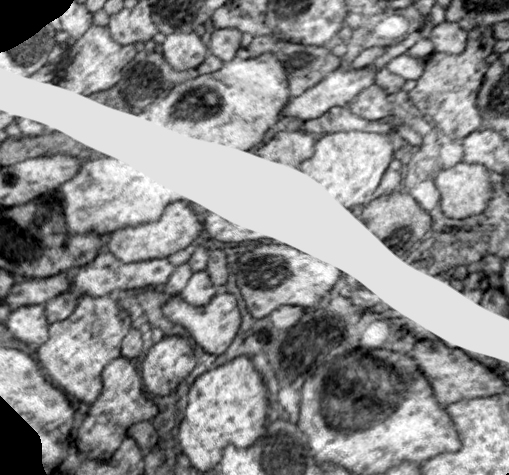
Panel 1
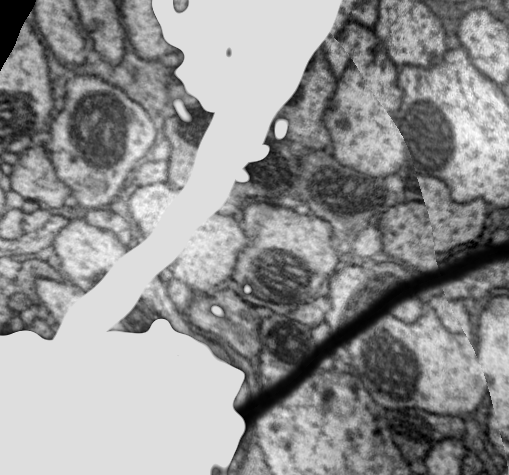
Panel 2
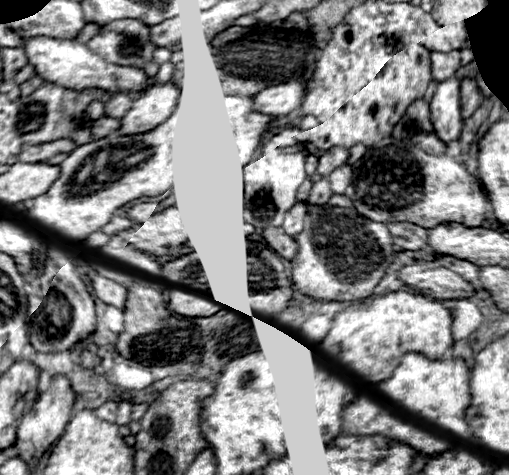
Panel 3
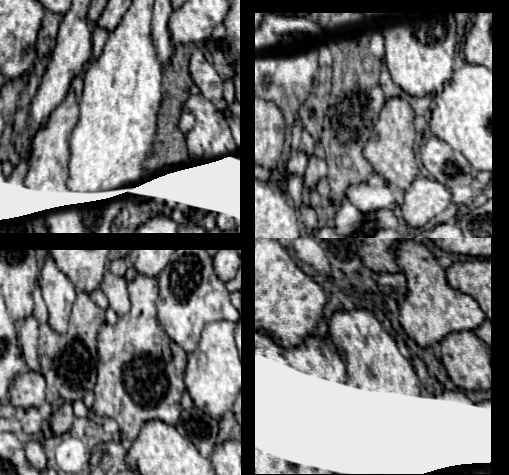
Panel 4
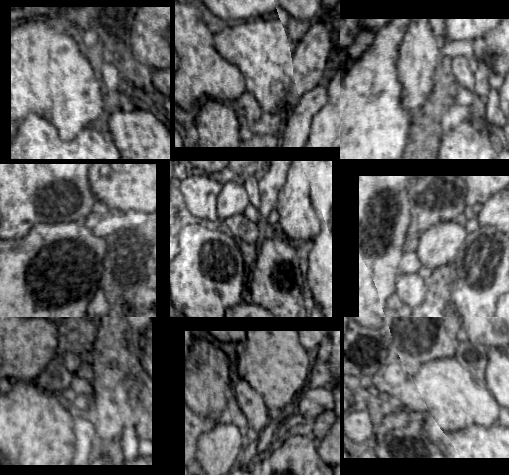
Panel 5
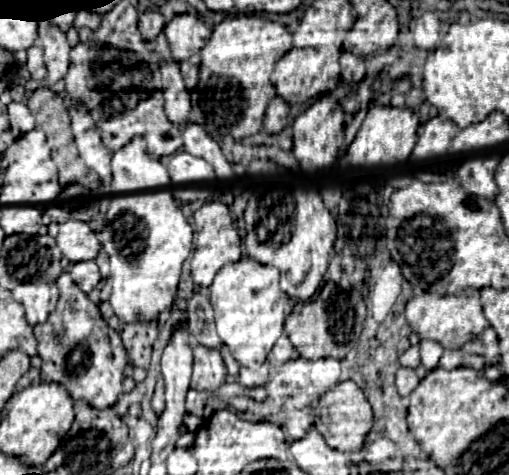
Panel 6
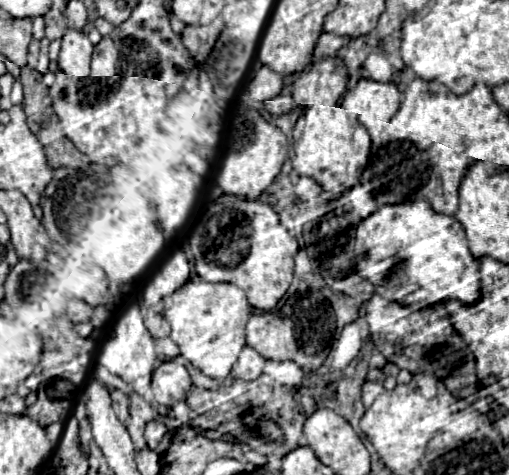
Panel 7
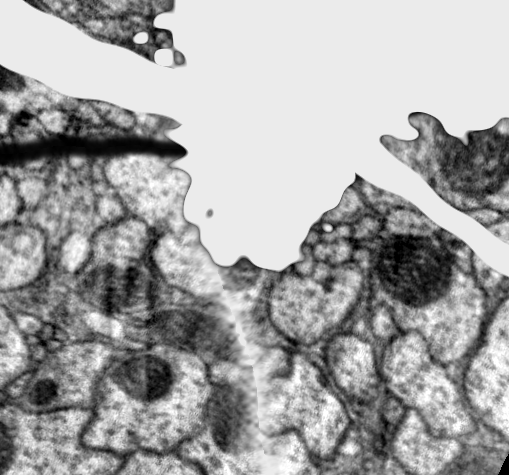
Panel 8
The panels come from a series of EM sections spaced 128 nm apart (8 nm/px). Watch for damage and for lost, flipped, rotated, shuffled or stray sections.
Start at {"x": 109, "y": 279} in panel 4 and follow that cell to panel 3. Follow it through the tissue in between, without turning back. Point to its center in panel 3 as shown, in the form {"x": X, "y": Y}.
{"x": 118, "y": 104}

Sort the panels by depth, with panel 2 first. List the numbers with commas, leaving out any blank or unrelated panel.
2, 3, 7, 8, 6, 1, 5, 4

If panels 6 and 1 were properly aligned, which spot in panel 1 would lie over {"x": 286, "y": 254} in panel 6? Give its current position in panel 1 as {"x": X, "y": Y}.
{"x": 296, "y": 263}

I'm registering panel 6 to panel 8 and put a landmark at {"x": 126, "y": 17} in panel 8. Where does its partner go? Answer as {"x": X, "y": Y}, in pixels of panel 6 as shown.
{"x": 119, "y": 431}

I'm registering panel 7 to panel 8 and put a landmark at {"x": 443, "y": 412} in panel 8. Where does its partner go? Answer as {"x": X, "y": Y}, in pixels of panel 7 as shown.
{"x": 319, "y": 1}

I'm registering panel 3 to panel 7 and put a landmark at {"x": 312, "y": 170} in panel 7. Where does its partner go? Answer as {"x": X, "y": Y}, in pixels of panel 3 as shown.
{"x": 337, "y": 334}

